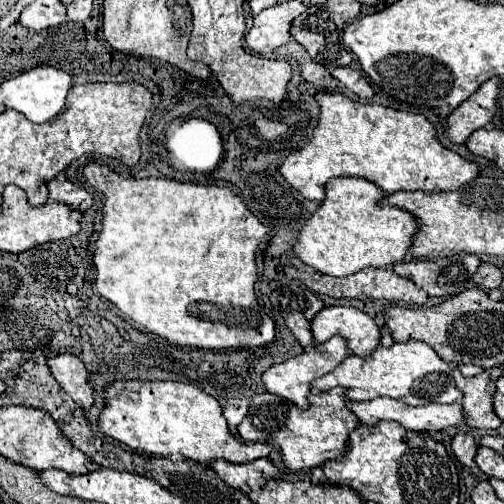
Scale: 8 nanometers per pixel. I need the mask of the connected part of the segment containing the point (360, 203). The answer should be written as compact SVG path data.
M337 177L327 183L327 197L305 221L295 253L303 263L323 275L349 277L361 269L389 269L405 259L419 231L419 219L393 205L381 205L387 197L381 187L361 177Z

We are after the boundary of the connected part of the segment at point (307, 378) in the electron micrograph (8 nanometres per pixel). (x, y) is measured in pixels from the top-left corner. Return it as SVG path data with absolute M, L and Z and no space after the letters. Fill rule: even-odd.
M331 337L329 341L321 343L321 345L315 345L313 349L307 349L305 353L297 355L297 357L291 357L289 361L283 361L279 365L273 365L271 369L267 369L263 373L263 383L267 387L269 393L275 393L283 399L289 399L293 401L295 405L299 405L301 409L309 407L309 395L311 395L311 385L313 385L313 379L333 371L347 355L349 355L349 347L345 343L345 339L341 337Z

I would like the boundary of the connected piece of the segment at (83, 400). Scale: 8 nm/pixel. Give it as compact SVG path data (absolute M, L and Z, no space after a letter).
M63 353L57 357L49 357L47 363L57 383L69 393L69 397L75 403L79 403L85 409L91 409L95 405L95 389L91 385L91 373L79 357Z

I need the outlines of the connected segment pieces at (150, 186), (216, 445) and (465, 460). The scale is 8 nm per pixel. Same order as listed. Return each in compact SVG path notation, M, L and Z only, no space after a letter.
M89 163L85 165L83 171L87 183L101 191L105 195L105 205L103 205L103 229L99 233L99 239L95 243L95 269L97 269L97 291L109 299L123 315L127 315L131 321L135 321L135 325L139 329L151 331L163 339L167 339L173 345L181 345L181 347L201 347L201 349L239 349L239 347L259 347L259 345L267 345L275 339L275 321L263 313L263 309L257 303L255 297L255 281L257 281L257 265L255 265L255 257L259 251L259 243L261 239L269 233L269 227L263 225L241 201L241 197L237 197L229 187L219 187L219 185L197 185L197 183L179 183L173 181L169 177L149 177L149 179L123 179L119 173L111 171L105 165L99 163Z
M115 381L105 389L107 405L99 415L99 429L117 439L119 443L125 443L133 451L139 453L151 453L151 455L161 455L169 457L173 453L179 453L187 459L193 459L197 463L209 465L213 459L225 459L229 463L251 463L261 457L269 457L273 451L271 443L241 443L237 441L221 413L221 405L207 393L203 393L199 387L189 385L189 383L179 383L179 381Z
M463 431L457 433L457 435L453 437L451 449L453 449L457 461L459 461L477 481L489 481L489 477L487 477L485 473L481 473L481 469L473 463L473 455L477 453L477 451L475 451L477 447L475 447L475 441L471 439L469 433L463 433Z

